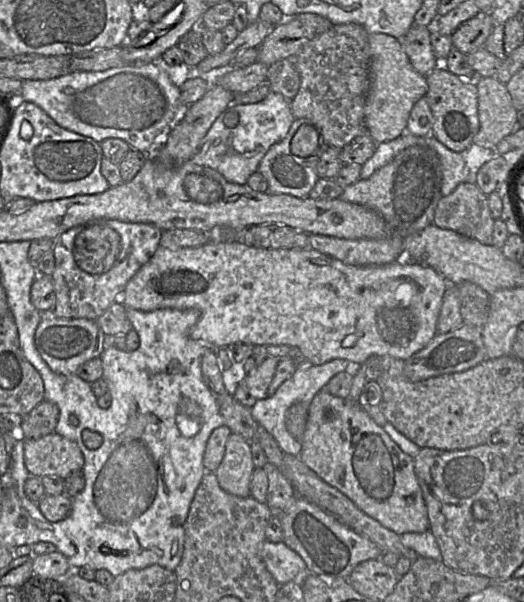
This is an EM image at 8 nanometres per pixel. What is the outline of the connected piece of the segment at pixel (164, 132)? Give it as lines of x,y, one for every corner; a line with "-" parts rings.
153,62
124,64
105,71
72,71
46,80
22,80
21,98
42,108
65,129
91,137
99,143
108,138
122,139
132,149
146,155
164,144
173,126
183,117
184,109
180,88

